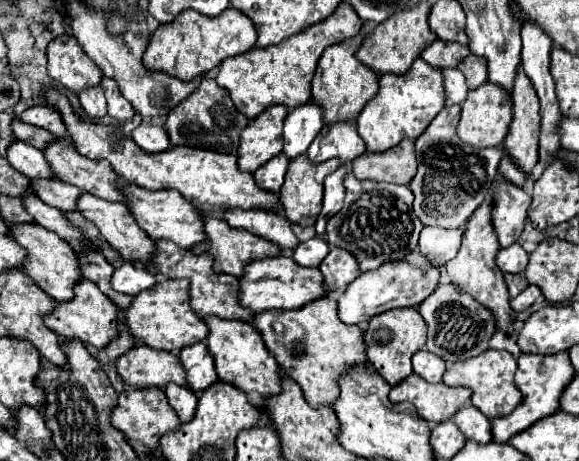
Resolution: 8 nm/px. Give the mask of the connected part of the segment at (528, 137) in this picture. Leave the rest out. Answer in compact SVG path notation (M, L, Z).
M521 66L511 96L515 104L515 120L509 136L503 140L503 152L507 152L519 168L531 174L539 160L539 100Z

